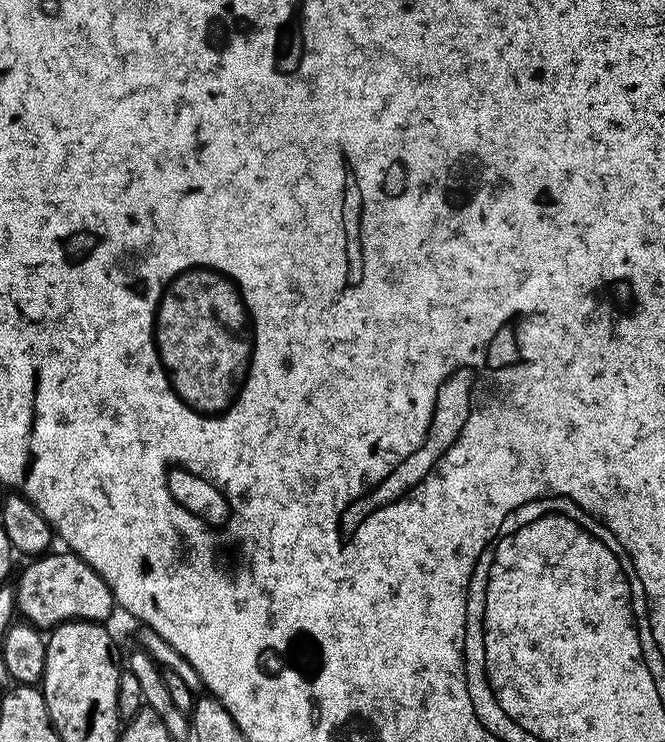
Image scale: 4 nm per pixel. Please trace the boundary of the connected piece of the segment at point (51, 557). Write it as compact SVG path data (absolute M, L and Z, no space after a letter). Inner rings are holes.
M67 550L49 551L47 554L37 556L27 561L28 565L19 572L14 580L14 608L17 613L20 612L25 621L31 624L33 628L41 630L51 630L58 624L65 624L68 620L90 620L93 622L108 622L112 616L112 608L117 607L115 598L112 597L112 591L102 577L100 577L93 568L91 568L81 556Z

